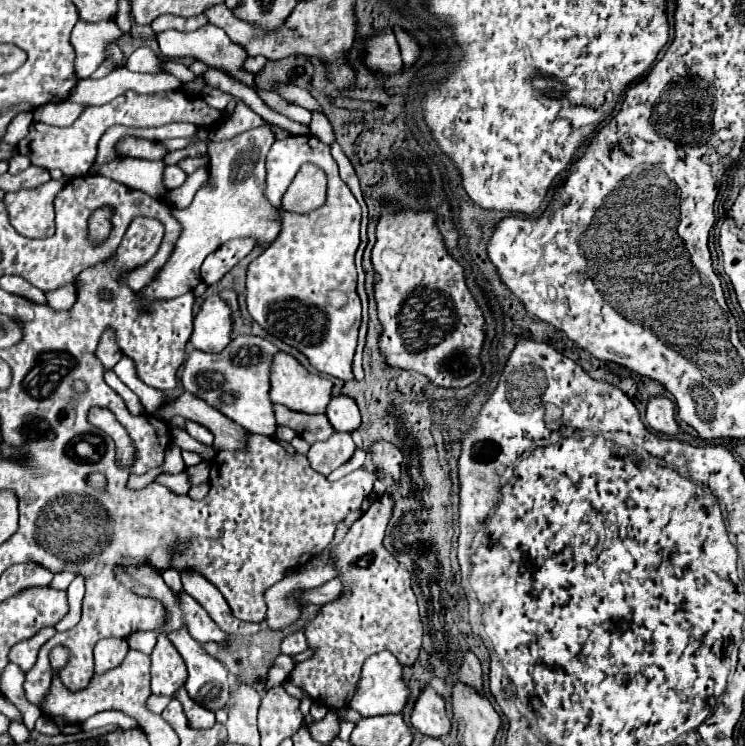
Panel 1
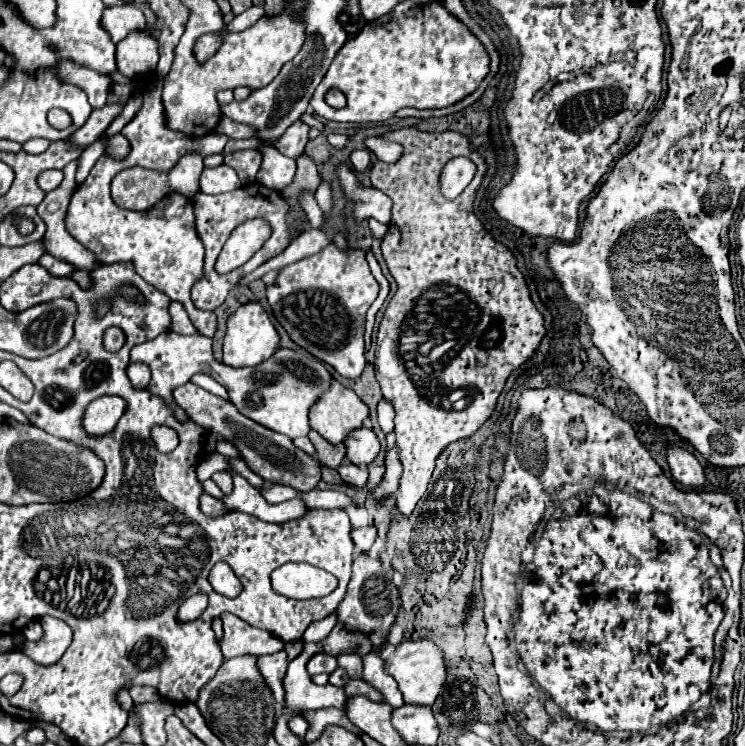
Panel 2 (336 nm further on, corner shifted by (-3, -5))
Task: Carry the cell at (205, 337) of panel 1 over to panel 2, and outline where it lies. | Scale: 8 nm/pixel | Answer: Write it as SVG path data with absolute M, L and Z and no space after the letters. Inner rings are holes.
M258 302L242 304L226 324L226 338L224 338L224 364L232 368L248 368L258 366L260 362L268 360L280 348L280 336L270 322L268 314Z

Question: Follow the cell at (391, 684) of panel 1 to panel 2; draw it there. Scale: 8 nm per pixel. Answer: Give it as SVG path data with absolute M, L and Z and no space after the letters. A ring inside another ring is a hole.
M418 640L418 642L404 642L400 646L384 644L384 648L378 650L380 656L384 656L386 662L386 672L396 678L400 684L400 692L404 696L404 702L408 704L422 704L422 706L432 706L434 700L438 698L444 682L446 682L446 666L444 666L444 656L442 650L436 648L434 642L430 640Z

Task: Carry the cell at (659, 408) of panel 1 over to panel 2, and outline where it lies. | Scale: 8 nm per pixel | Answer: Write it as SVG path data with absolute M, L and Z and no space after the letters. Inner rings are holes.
M680 446L668 448L668 464L676 482L684 486L692 486L692 488L700 488L706 484L702 464Z

